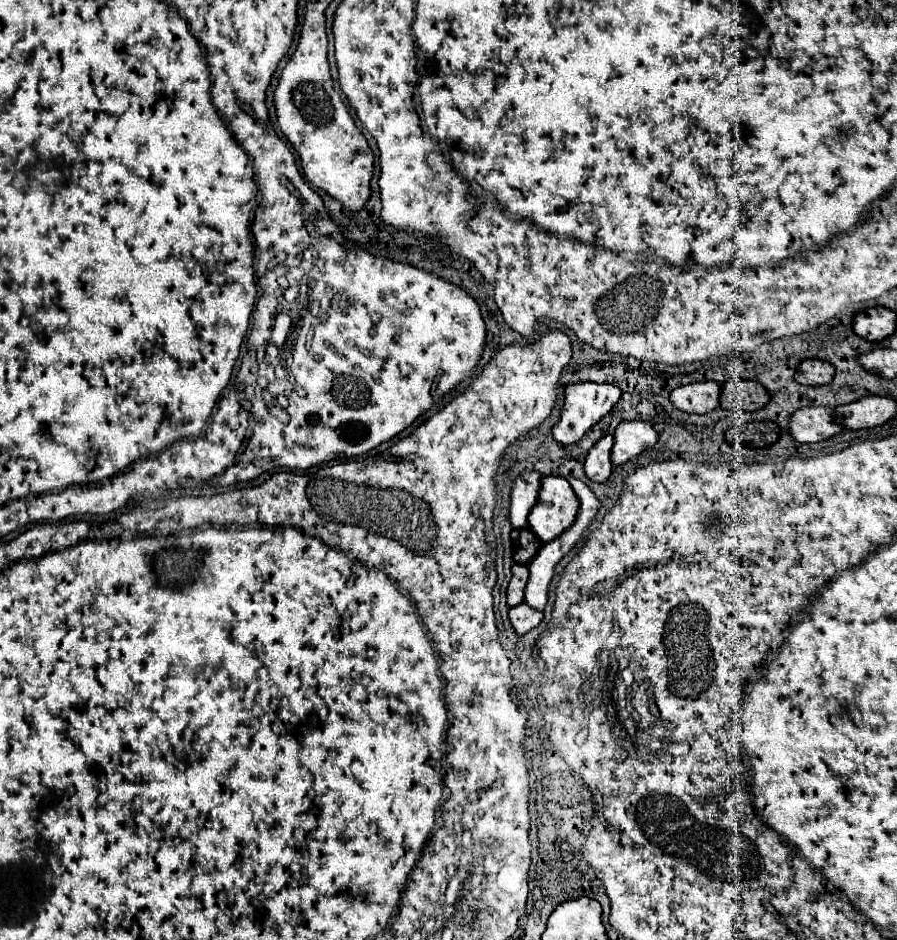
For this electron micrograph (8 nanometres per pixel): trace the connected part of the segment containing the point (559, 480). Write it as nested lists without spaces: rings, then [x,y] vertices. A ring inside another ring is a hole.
[[[542,477],[538,501],[528,515],[528,527],[544,541],[564,533],[576,519],[578,497],[564,477]]]

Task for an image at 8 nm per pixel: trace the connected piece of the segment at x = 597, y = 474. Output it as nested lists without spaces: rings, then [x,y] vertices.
[[[608,435],[608,437],[602,437],[586,455],[586,461],[584,461],[584,473],[590,481],[596,481],[596,483],[604,483],[610,473],[612,473],[612,461],[610,461],[610,449],[612,449],[612,443],[614,443],[614,437]]]

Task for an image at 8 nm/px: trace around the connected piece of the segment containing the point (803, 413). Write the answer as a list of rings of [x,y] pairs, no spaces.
[[[804,407],[790,415],[788,431],[798,443],[818,443],[840,433],[842,427],[832,421],[830,407]]]

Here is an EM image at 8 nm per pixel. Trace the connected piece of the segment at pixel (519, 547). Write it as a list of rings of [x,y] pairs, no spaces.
[[[526,527],[526,529],[522,529],[522,531],[518,533],[518,537],[516,537],[516,553],[514,553],[512,557],[514,557],[516,563],[526,565],[526,563],[530,563],[530,559],[536,555],[538,547],[540,547],[540,541],[538,541],[536,535],[534,535],[532,531],[528,531],[528,527]]]

